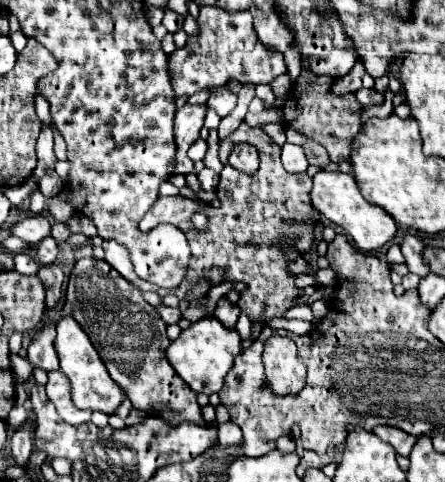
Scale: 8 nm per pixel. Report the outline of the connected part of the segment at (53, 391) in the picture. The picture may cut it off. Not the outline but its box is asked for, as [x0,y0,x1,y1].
[46,370,92,426]

